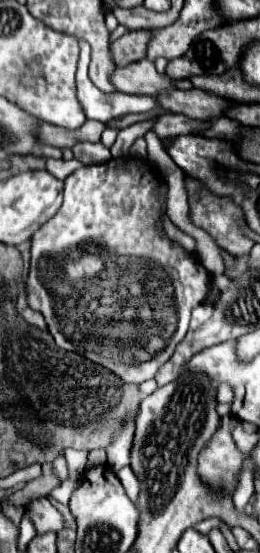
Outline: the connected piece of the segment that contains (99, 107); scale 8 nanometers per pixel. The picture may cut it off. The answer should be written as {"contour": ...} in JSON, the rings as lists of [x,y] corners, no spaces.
{"contour":[[[81,40],[79,52],[79,68],[77,68],[77,98],[87,114],[87,118],[107,122],[109,118],[131,114],[131,112],[153,112],[159,108],[153,96],[127,96],[125,92],[105,94],[87,76],[91,50],[85,40]]]}

